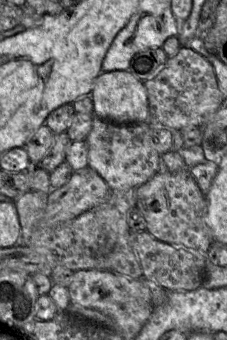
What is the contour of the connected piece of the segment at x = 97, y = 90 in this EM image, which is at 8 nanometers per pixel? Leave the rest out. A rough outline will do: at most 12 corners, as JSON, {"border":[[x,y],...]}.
{"border":[[129,71],[101,72],[93,116],[148,123],[146,87]]}

